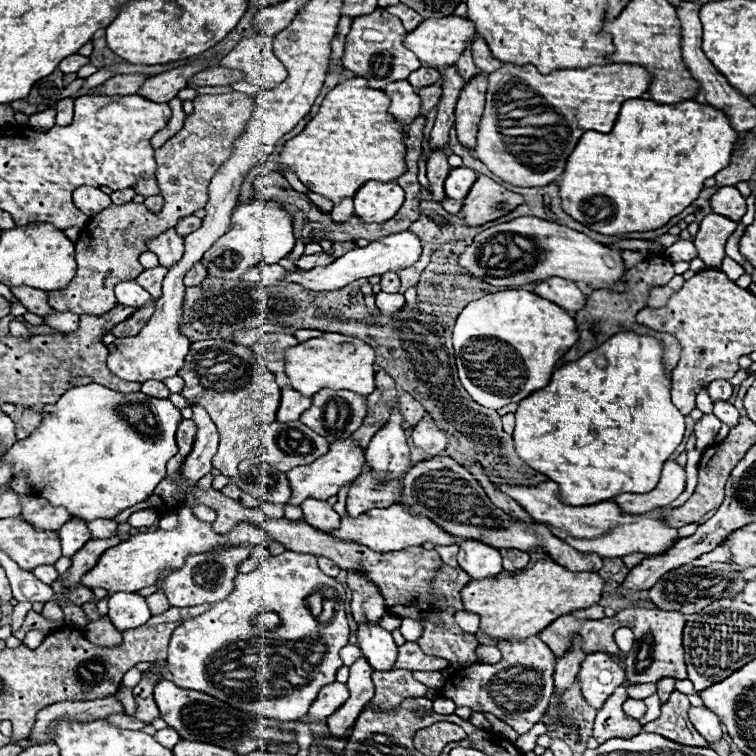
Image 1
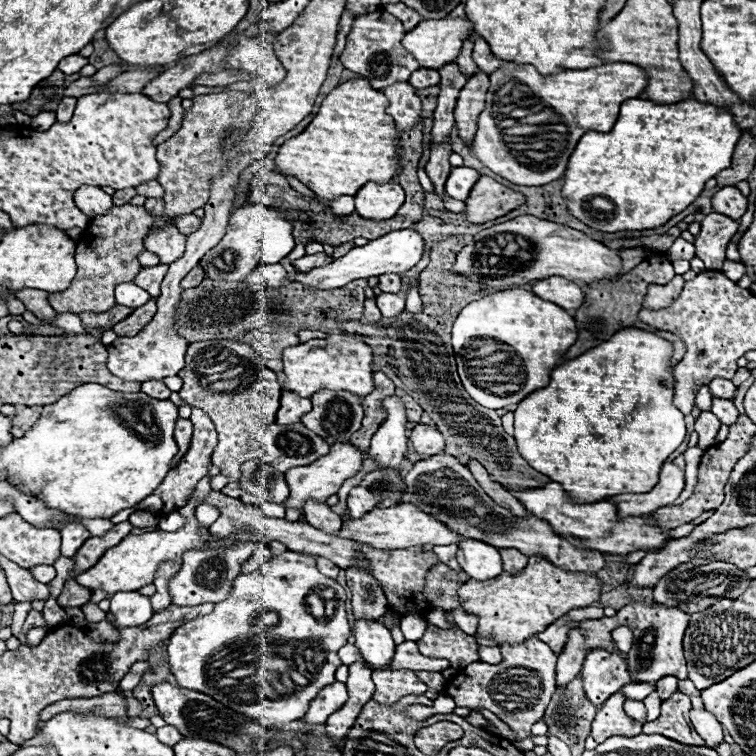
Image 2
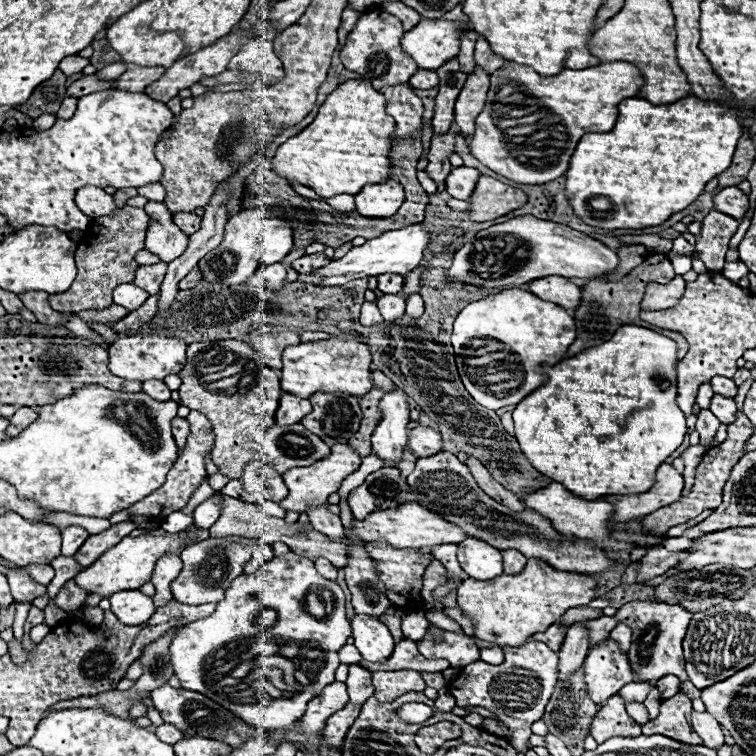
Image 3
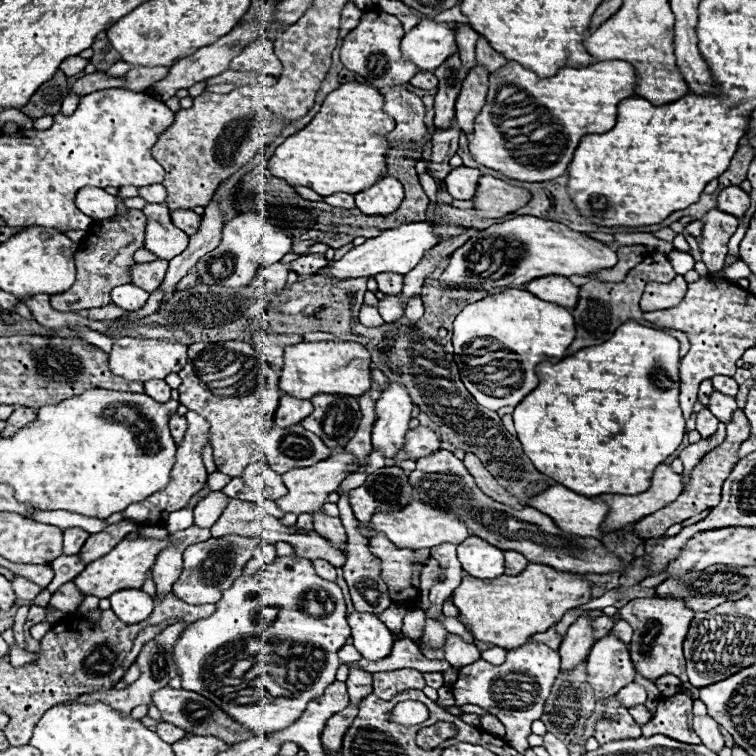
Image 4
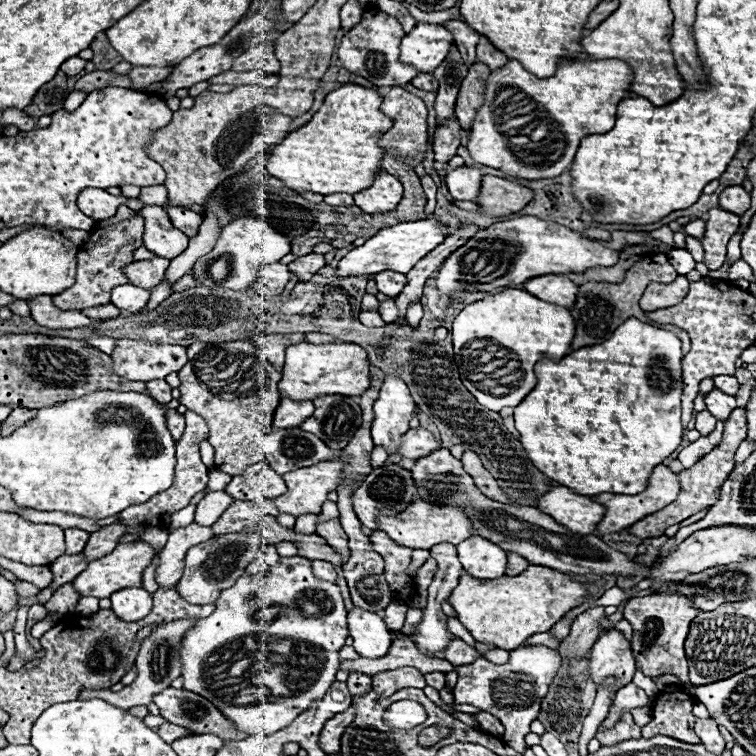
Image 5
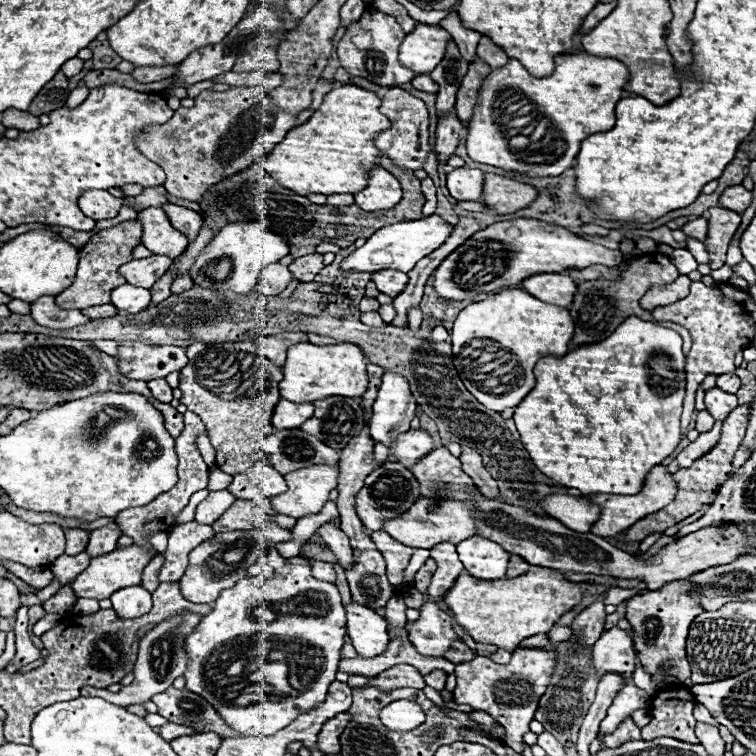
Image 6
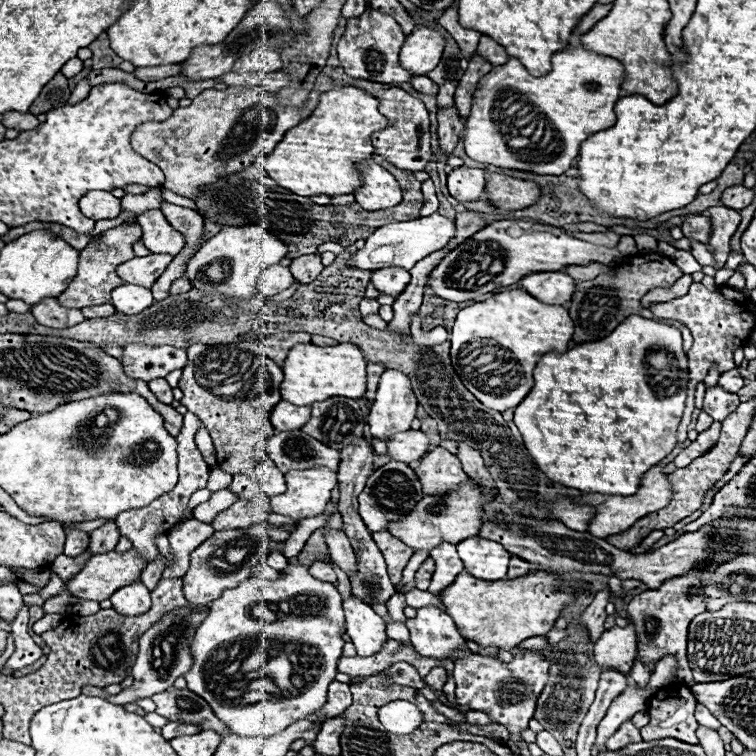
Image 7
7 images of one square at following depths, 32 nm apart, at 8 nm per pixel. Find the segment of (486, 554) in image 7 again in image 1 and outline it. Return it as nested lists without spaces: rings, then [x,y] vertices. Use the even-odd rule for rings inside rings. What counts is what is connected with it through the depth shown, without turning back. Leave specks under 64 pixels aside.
[[[478,540],[460,542],[458,564],[474,580],[484,580],[484,578],[490,578],[502,572],[500,552]]]

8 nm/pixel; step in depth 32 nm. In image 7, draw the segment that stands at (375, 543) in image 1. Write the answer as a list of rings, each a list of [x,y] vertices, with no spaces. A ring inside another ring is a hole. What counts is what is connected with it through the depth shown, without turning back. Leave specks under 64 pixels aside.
[[[468,478],[466,482],[458,484],[456,490],[442,494],[442,496],[424,496],[416,508],[406,516],[406,520],[402,518],[400,522],[392,522],[388,526],[388,532],[396,538],[400,538],[404,544],[408,544],[414,550],[432,550],[444,542],[450,544],[460,544],[462,540],[476,536],[478,528],[482,526],[482,510],[488,502],[498,500],[498,492],[490,490],[488,494],[482,492],[482,484],[474,482],[472,478]]]

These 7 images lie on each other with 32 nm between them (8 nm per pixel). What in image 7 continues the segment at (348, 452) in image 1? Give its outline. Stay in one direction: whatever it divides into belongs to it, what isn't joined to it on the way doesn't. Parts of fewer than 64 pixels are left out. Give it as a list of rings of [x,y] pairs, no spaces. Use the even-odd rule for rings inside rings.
[[[322,466],[312,470],[294,470],[286,474],[286,486],[288,490],[284,494],[270,498],[276,514],[290,516],[294,520],[318,516],[330,502],[330,490],[336,486],[336,472]]]

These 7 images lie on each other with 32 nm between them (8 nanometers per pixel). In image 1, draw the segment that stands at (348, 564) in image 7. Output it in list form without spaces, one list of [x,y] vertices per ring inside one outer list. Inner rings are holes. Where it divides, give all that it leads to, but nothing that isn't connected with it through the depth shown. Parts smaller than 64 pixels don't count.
[[[306,500],[302,502],[302,510],[304,510],[304,520],[318,528],[318,530],[324,530],[324,532],[332,532],[338,528],[340,524],[340,516],[332,510],[332,506],[328,502],[322,502],[322,500]]]

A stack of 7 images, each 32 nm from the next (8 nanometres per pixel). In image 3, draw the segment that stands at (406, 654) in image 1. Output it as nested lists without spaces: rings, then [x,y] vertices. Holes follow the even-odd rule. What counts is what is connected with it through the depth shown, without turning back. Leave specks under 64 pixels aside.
[[[400,640],[394,646],[394,652],[388,660],[370,664],[366,660],[360,660],[360,664],[370,672],[382,672],[382,670],[398,670],[398,668],[414,668],[418,672],[444,672],[450,668],[448,660],[428,660],[418,652],[418,646],[414,640]]]

